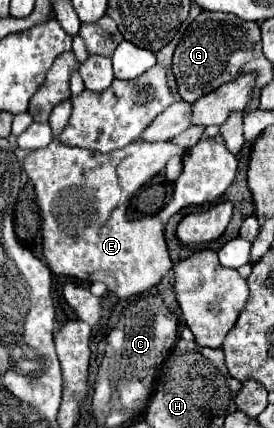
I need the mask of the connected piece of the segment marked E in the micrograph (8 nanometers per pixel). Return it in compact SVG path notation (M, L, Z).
M60 102L50 114L52 142L46 148L32 150L24 158L24 170L34 184L42 216L44 258L54 274L86 282L104 282L112 294L116 294L120 300L128 300L136 294L148 292L172 270L162 220L158 216L156 220L128 220L126 218L128 202L142 186L148 185L158 172L164 170L166 162L172 156L182 156L186 150L182 146L176 146L174 142L132 142L126 148L108 154L86 148L72 148L60 142L60 132L64 130L60 122L68 122L70 112L72 112L70 102Z

